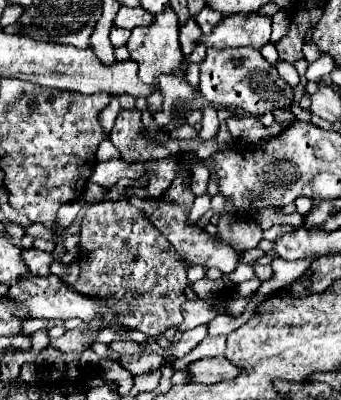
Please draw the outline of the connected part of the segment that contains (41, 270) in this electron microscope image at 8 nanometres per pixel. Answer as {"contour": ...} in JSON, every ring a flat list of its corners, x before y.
{"contour":[[28,248,28,250,22,250,20,256,32,274,50,274,52,254,36,250,36,248]]}

